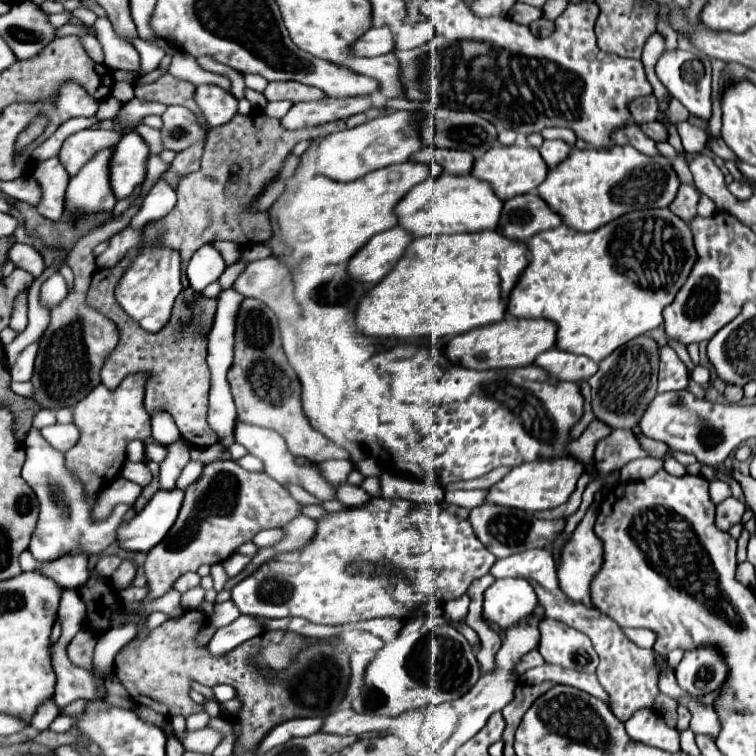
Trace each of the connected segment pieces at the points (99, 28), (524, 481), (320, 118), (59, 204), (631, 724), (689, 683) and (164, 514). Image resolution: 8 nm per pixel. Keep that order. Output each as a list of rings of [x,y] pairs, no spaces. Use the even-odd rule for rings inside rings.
[[[98,18],[94,28],[96,28],[96,38],[104,46],[104,54],[106,54],[104,64],[108,68],[128,70],[128,72],[140,70],[140,62],[136,60],[136,48],[132,44],[124,42],[122,38],[118,38],[118,34],[114,32],[108,18]]]
[[[566,454],[562,458],[554,458],[554,460],[536,460],[536,462],[520,464],[516,468],[512,468],[512,472],[508,476],[504,476],[498,484],[494,484],[488,490],[488,502],[500,504],[500,506],[510,506],[510,508],[520,508],[526,512],[556,508],[570,498],[570,494],[576,490],[576,482],[582,474],[584,474],[584,464],[570,454]]]
[[[324,98],[318,102],[300,102],[288,110],[288,114],[280,120],[280,124],[290,130],[310,128],[314,124],[328,124],[350,118],[354,114],[366,112],[370,106],[372,106],[370,98],[348,98],[348,100]]]
[[[54,156],[50,160],[36,162],[36,172],[32,170],[32,176],[36,176],[42,186],[42,202],[38,204],[38,212],[52,222],[60,220],[64,210],[64,192],[68,186],[68,174],[60,160]]]
[[[638,710],[628,722],[626,732],[632,740],[640,740],[644,744],[678,752],[680,750],[680,734],[678,730],[672,730],[660,714],[654,710]]]
[[[694,648],[684,652],[674,674],[680,688],[698,698],[714,692],[728,678],[728,668],[716,648]]]
[[[158,490],[146,508],[118,528],[118,542],[126,550],[148,552],[172,528],[184,500],[184,490]]]

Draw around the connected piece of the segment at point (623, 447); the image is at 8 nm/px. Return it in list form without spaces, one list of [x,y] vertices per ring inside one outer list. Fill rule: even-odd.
[[[612,430],[596,444],[594,465],[597,469],[621,469],[636,458],[648,456],[632,430]]]

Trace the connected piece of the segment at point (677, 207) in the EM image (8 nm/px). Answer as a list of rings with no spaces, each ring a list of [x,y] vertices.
[[[682,184],[676,200],[670,204],[670,210],[688,222],[696,216],[696,206],[700,202],[700,196],[702,196],[702,192],[694,184]]]

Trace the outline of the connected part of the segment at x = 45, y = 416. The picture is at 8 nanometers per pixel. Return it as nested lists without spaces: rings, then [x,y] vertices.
[[[40,410],[36,416],[34,416],[34,428],[44,428],[44,426],[50,426],[50,424],[54,424],[56,422],[56,418],[54,418],[54,412],[52,410]]]

